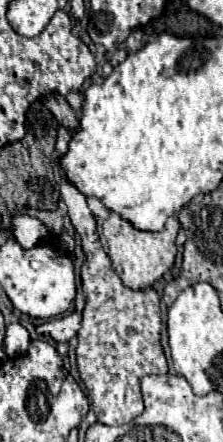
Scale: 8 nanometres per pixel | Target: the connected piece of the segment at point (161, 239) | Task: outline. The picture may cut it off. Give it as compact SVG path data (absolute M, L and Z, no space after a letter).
M111 213L109 219L103 223L103 235L107 237L107 245L109 245L109 257L113 263L113 271L121 277L123 285L133 289L133 291L141 291L147 289L151 285L155 285L175 263L175 255L177 255L177 245L175 245L175 237L179 231L179 221L177 217L169 217L165 231L139 231L135 227L131 227L131 223L123 221L119 215Z

